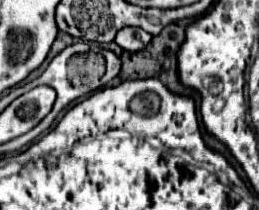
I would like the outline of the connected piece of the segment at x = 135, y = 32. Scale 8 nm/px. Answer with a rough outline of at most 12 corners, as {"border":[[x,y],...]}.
{"border":[[123,28],[115,42],[129,52],[143,50],[151,34],[143,28]]}

